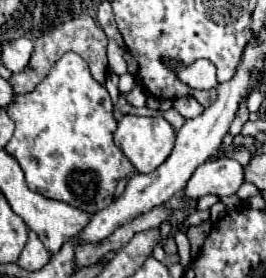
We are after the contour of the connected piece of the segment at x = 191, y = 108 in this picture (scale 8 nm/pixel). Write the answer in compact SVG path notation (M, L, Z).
M179 97L173 101L173 107L185 117L185 119L191 119L191 117L197 117L203 107L193 99L193 97Z

